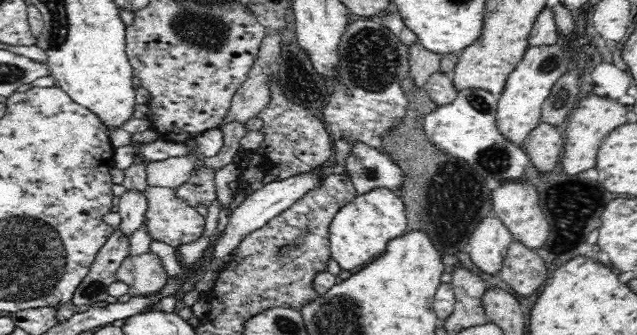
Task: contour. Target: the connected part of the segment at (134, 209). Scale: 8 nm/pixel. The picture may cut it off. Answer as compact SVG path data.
M132 188L119 197L119 202L120 211L118 213L121 216L121 223L118 228L122 230L122 234L131 237L134 231L145 223L148 210L146 194Z

